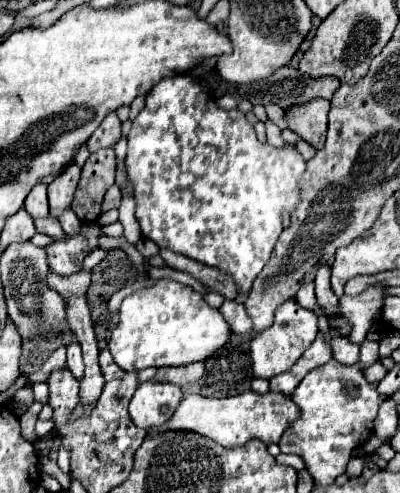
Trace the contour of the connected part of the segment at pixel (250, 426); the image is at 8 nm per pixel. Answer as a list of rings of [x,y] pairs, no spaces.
[[[248,390],[244,394],[228,396],[228,398],[206,398],[206,396],[190,394],[180,400],[180,406],[172,414],[172,420],[168,420],[166,424],[162,424],[158,428],[150,428],[146,438],[156,436],[158,432],[166,432],[166,430],[188,430],[188,432],[202,434],[202,436],[218,442],[224,448],[236,448],[236,446],[246,444],[250,438],[258,438],[264,444],[270,444],[268,452],[276,457],[281,453],[277,444],[280,442],[280,436],[286,426],[282,424],[282,420],[274,418],[274,398],[290,398],[290,396],[280,396],[274,392],[256,394],[252,390]]]

